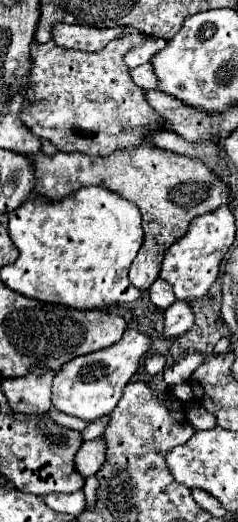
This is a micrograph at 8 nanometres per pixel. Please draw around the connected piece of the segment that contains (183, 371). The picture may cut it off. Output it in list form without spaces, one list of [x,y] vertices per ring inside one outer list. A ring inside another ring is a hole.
[[[188,354],[184,356],[182,360],[178,360],[176,364],[168,366],[162,374],[164,374],[164,380],[168,386],[174,386],[174,384],[180,384],[180,382],[188,382],[190,374],[200,366],[200,362],[204,360],[204,356],[200,354]]]

